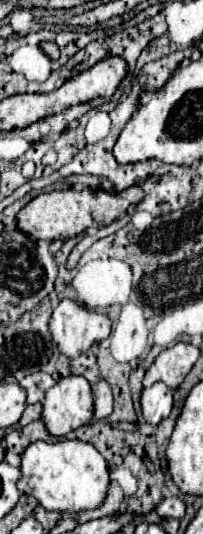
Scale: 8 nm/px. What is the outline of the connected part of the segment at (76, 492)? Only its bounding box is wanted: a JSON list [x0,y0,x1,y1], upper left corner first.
[19,440,109,512]

